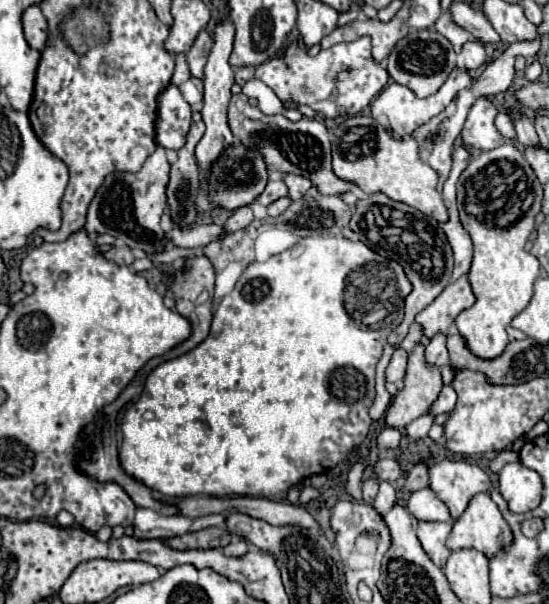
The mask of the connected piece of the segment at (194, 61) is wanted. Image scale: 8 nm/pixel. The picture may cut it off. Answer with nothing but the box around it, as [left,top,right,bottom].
[186,29,212,77]

